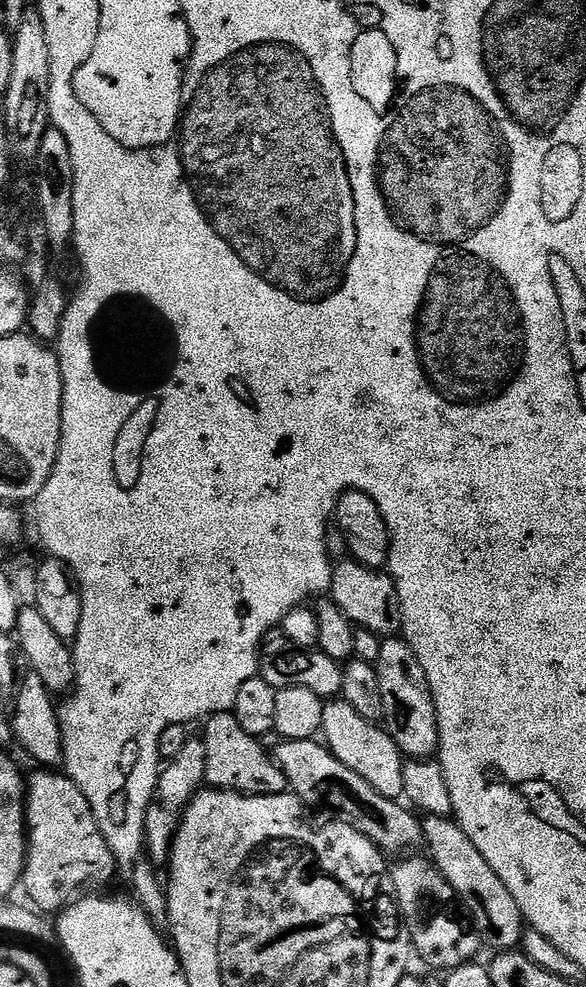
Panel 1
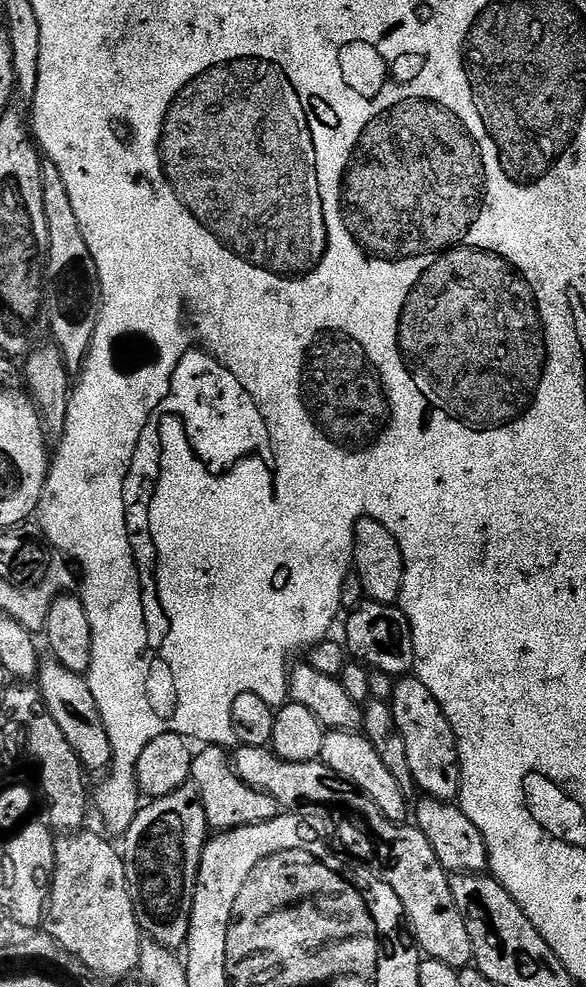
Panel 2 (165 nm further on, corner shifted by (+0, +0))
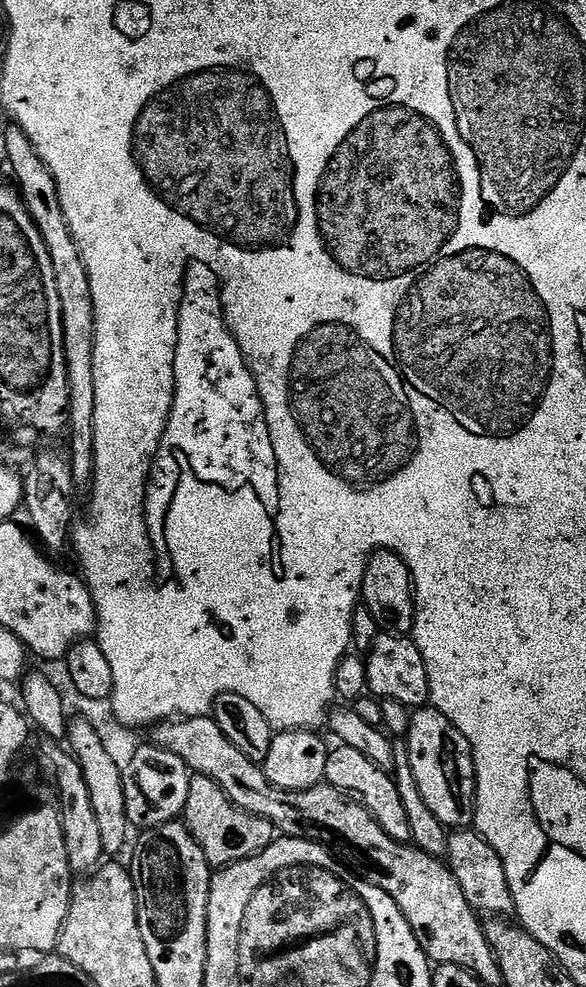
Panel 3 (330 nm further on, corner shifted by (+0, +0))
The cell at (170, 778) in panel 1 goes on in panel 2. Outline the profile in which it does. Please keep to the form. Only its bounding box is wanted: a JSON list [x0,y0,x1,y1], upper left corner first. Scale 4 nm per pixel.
[122,782,209,950]

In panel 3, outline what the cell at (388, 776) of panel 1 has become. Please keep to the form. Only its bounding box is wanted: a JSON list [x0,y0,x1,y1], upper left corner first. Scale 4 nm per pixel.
[324,744,410,842]

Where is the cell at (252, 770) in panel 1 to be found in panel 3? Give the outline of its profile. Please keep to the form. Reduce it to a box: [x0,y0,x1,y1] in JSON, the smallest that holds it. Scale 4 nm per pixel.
[182,776,278,870]

